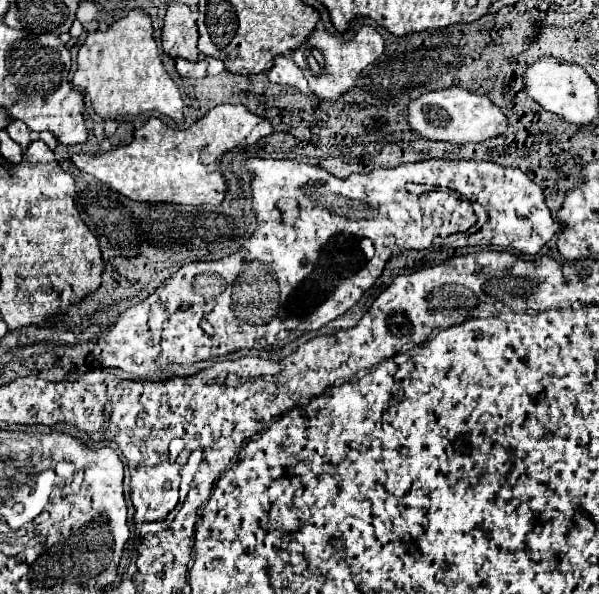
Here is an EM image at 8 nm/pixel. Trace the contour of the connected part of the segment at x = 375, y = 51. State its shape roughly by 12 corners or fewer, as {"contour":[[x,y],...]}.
{"contour":[[361,26],[353,40],[317,28],[291,56],[311,92],[337,100],[383,54]]}

